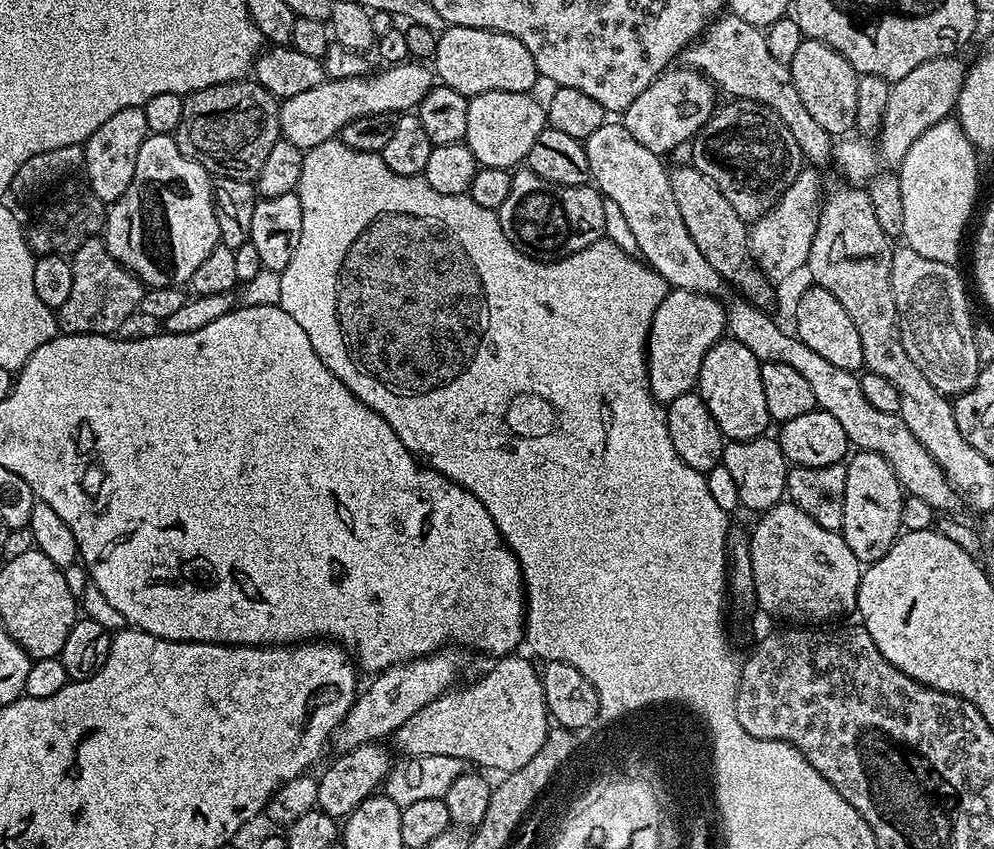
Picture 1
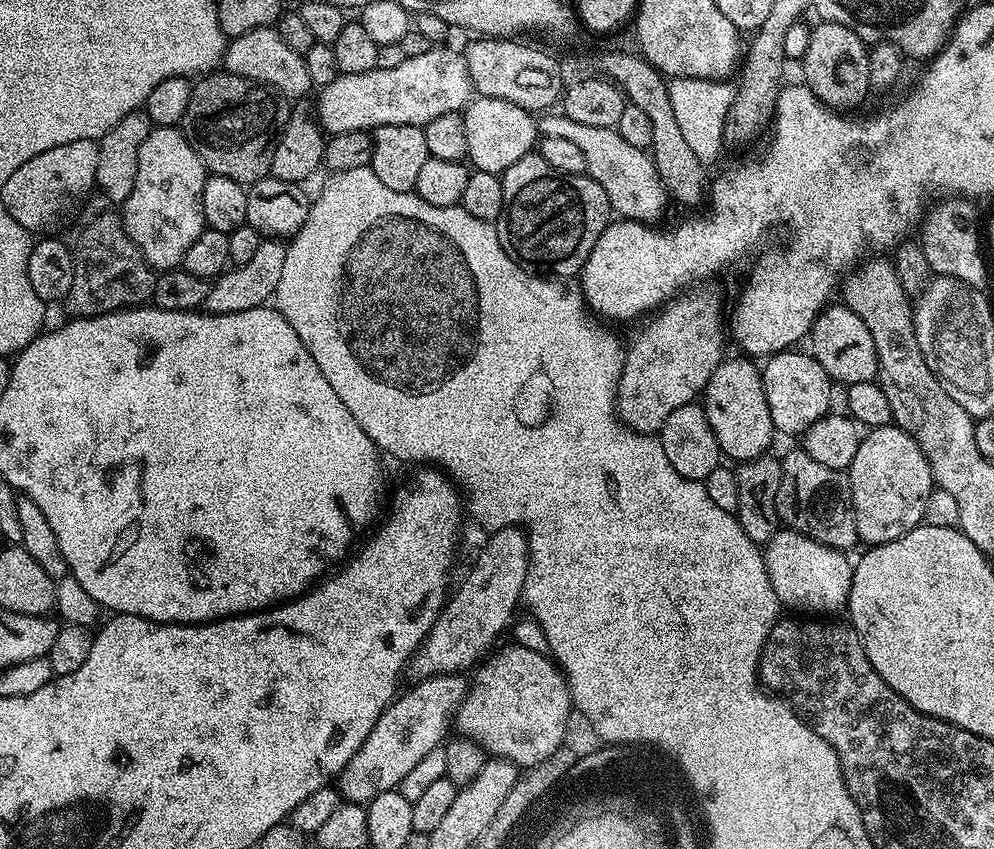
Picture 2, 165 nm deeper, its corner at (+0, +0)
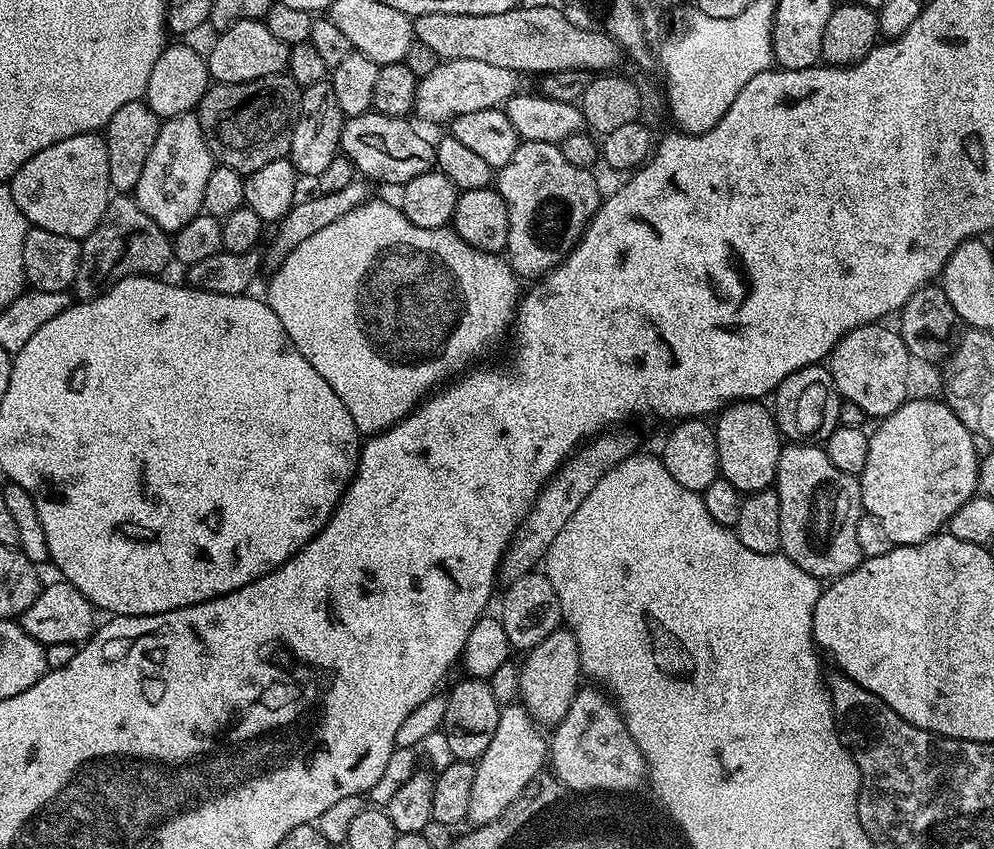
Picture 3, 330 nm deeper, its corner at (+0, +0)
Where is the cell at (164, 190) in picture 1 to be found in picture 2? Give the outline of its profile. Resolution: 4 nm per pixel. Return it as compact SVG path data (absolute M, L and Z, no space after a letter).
M153 127L151 134L138 150L138 178L134 190L122 205L126 234L142 250L153 269L181 267L186 250L206 227L202 210L202 190L206 169L202 158L190 146L179 127Z

